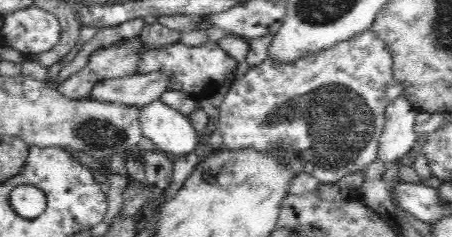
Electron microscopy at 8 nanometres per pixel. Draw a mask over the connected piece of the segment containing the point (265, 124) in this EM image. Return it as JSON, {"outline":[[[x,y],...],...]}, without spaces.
{"outline":[[[362,34],[361,37],[354,38],[354,41],[344,42],[342,45],[336,46],[328,52],[318,54],[317,57],[311,57],[307,60],[302,60],[294,66],[288,66],[284,69],[275,69],[264,61],[260,66],[250,68],[245,76],[236,80],[229,88],[228,92],[223,96],[222,103],[219,105],[220,112],[218,116],[219,133],[224,141],[223,149],[228,152],[242,153],[244,150],[253,150],[260,157],[269,158],[280,169],[289,169],[291,174],[308,174],[312,176],[318,184],[322,186],[330,186],[342,180],[344,176],[352,174],[352,172],[363,172],[370,168],[378,160],[378,152],[380,147],[381,135],[383,132],[383,116],[385,102],[392,97],[401,99],[401,89],[393,81],[391,74],[391,59],[390,54],[372,34]]]}

